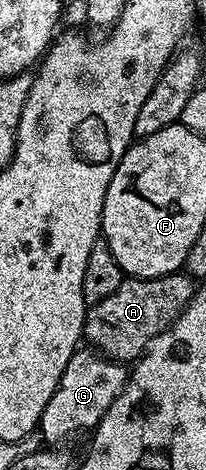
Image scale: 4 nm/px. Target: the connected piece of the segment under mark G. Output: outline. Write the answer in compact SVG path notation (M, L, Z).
M82 347L71 358L71 362L67 362L67 370L63 370L63 378L59 378L59 386L55 394L51 394L47 410L43 410L39 425L42 441L46 445L57 446L60 440L76 432L88 433L96 429L103 414L107 414L111 402L115 402L115 398L125 388L126 379L127 368L124 363L110 360L92 347Z

